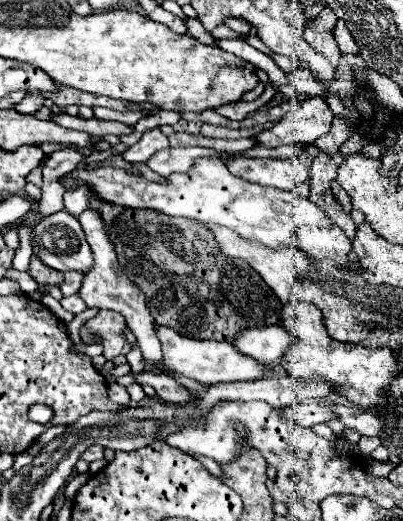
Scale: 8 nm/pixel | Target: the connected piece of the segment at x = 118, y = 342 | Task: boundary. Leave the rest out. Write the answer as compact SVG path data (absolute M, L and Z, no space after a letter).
M99 310L97 316L87 320L81 326L81 340L85 344L101 344L103 356L107 360L113 360L119 354L127 354L131 350L131 344L123 336L125 318L113 310Z

